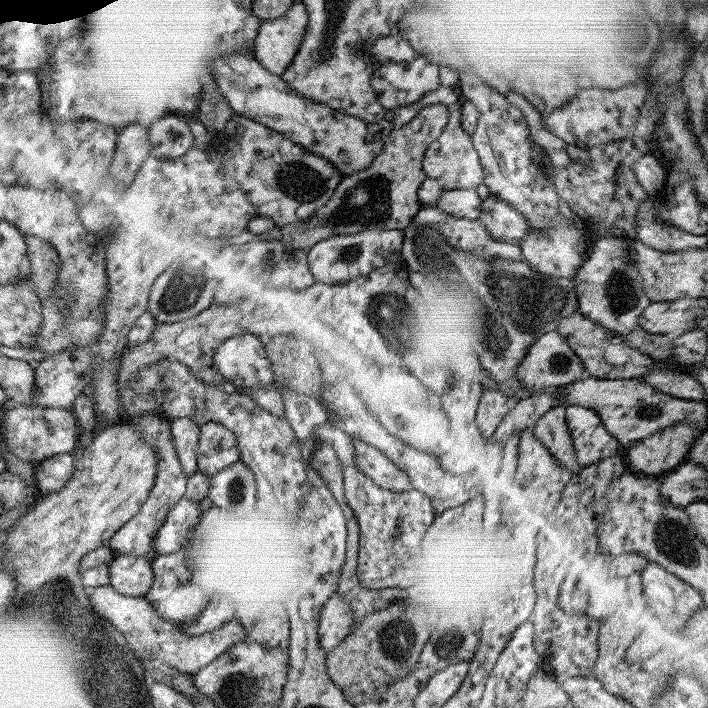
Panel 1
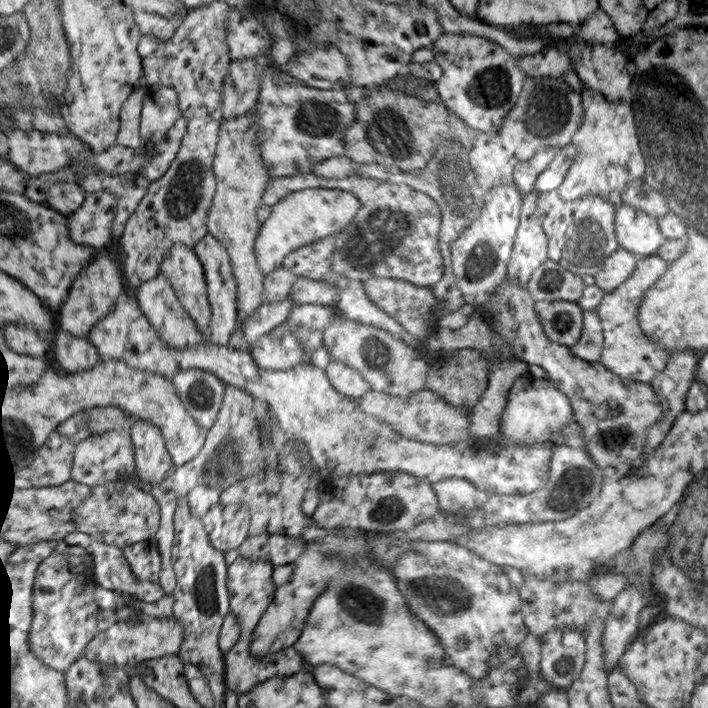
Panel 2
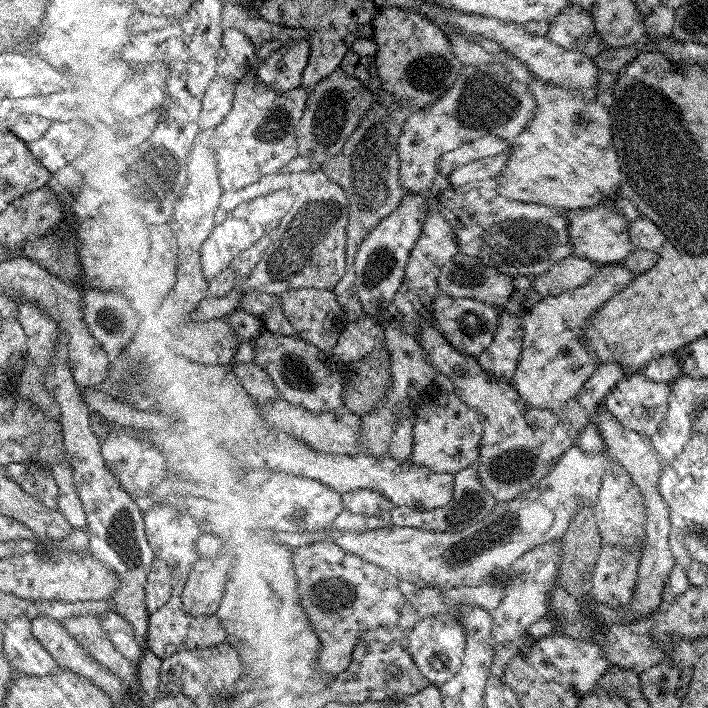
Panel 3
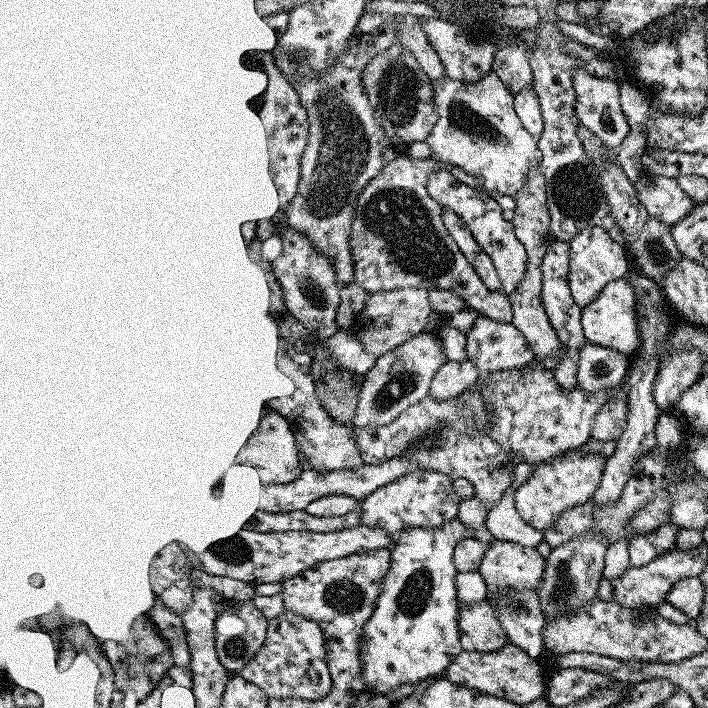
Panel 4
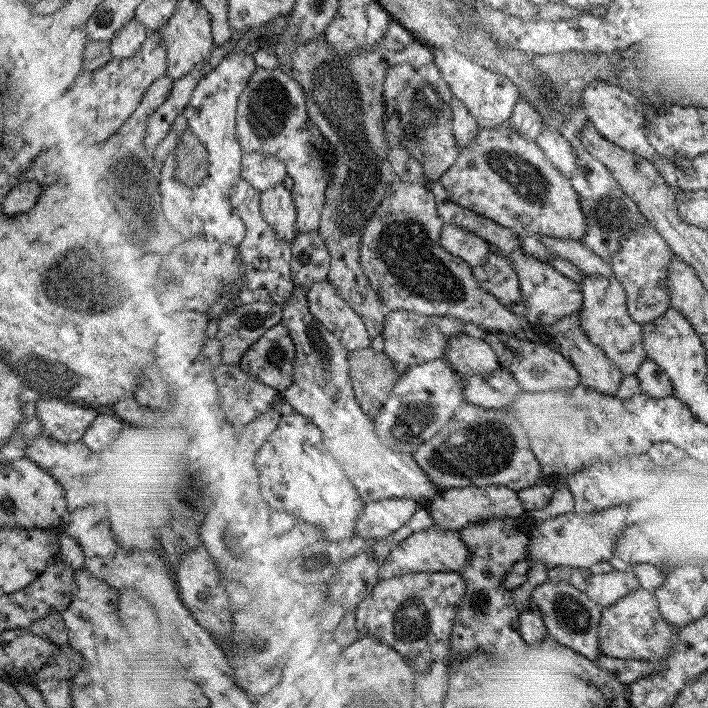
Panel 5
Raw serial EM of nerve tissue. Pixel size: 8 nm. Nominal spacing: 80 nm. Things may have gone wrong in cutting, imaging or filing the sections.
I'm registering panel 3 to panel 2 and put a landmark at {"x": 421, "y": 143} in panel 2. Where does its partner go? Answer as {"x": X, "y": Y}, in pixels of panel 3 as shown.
{"x": 352, "y": 129}

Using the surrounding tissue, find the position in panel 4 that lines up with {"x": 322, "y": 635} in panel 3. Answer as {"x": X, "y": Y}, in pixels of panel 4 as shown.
{"x": 346, "y": 634}

